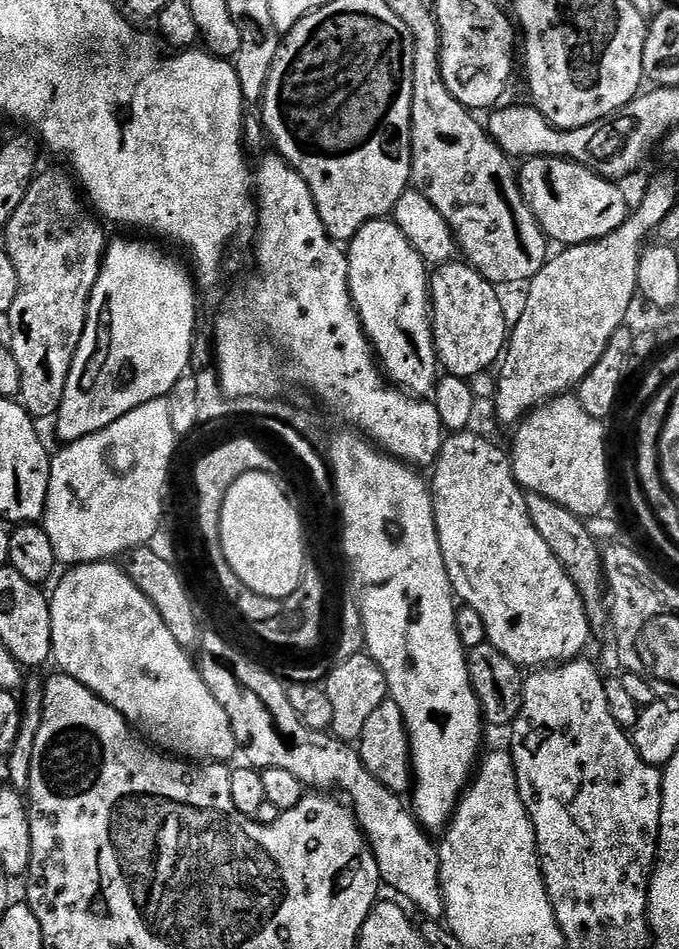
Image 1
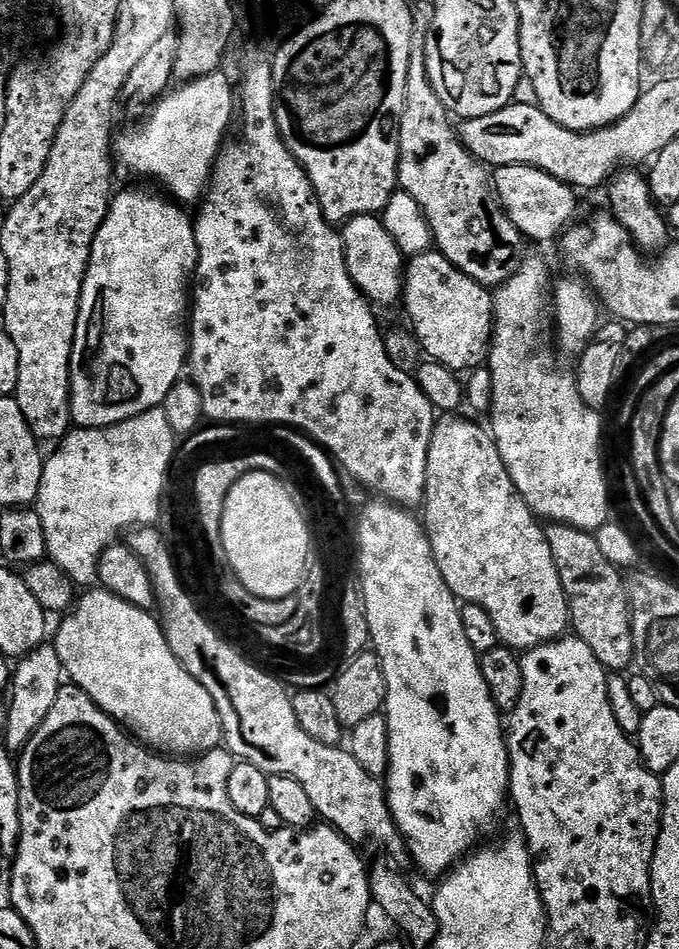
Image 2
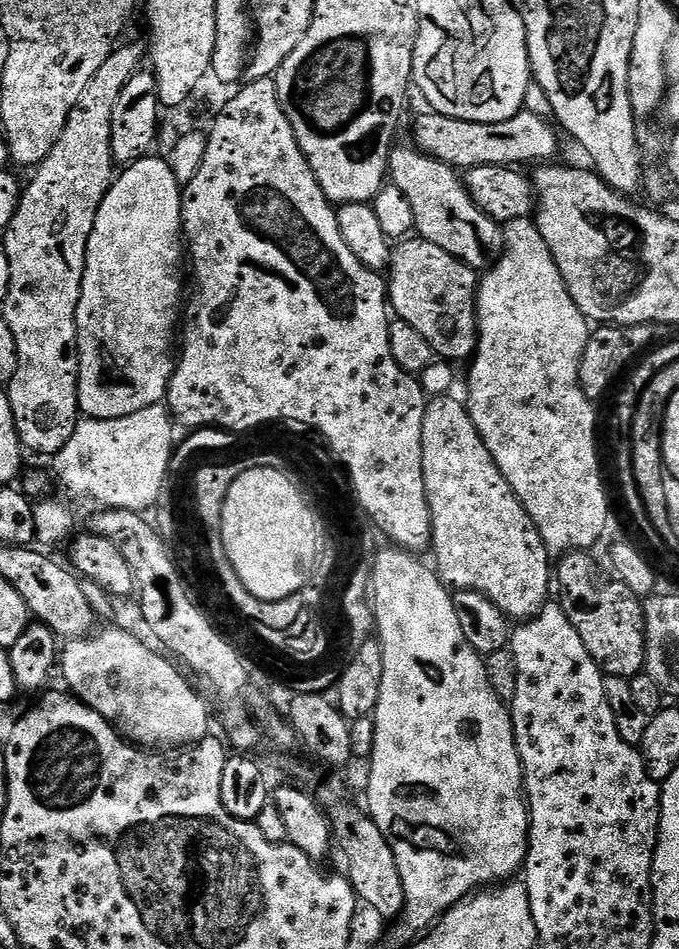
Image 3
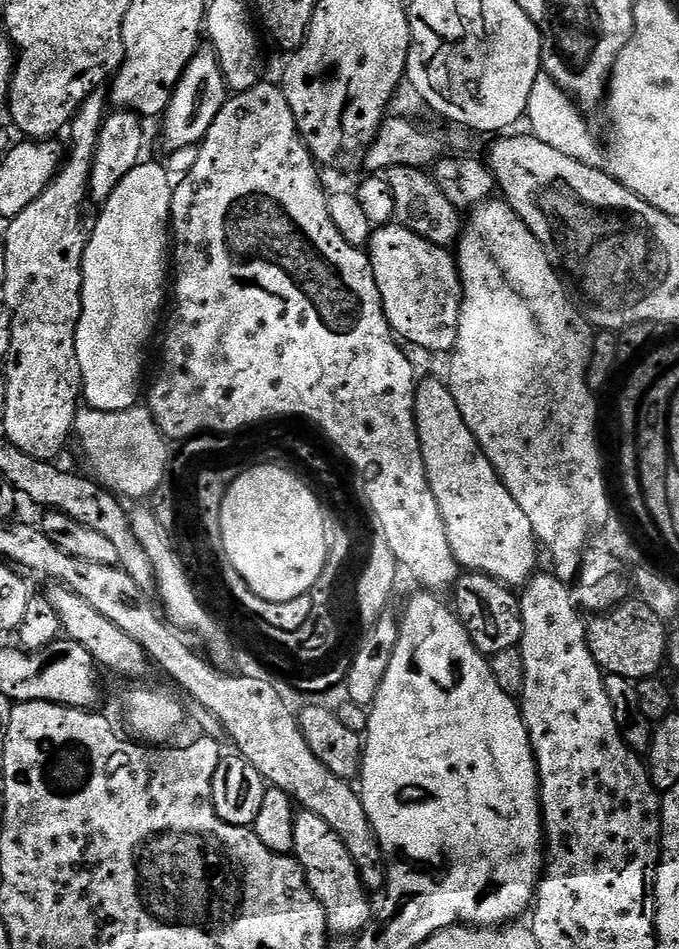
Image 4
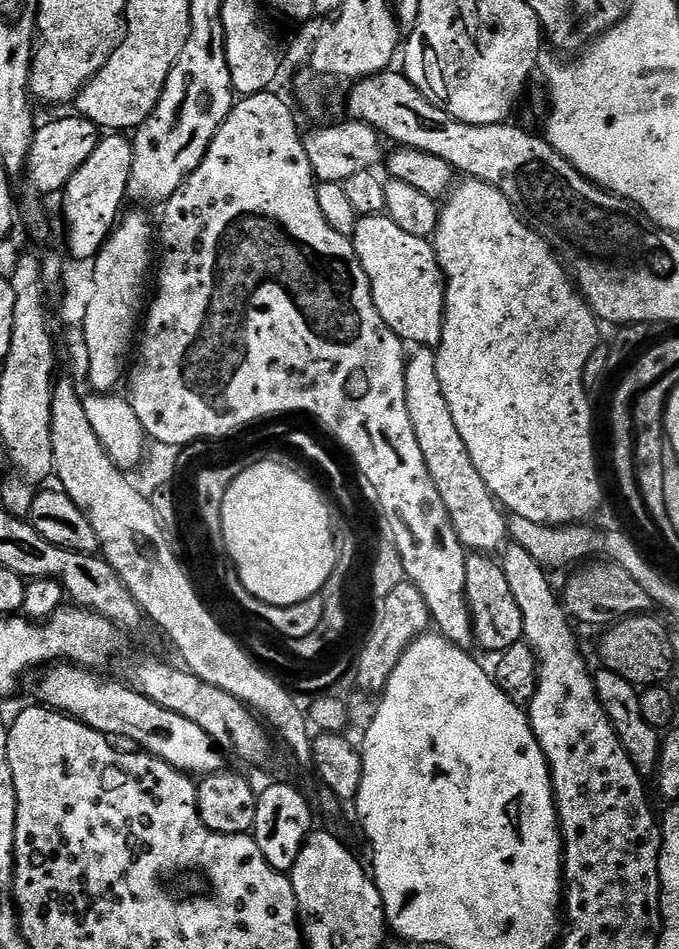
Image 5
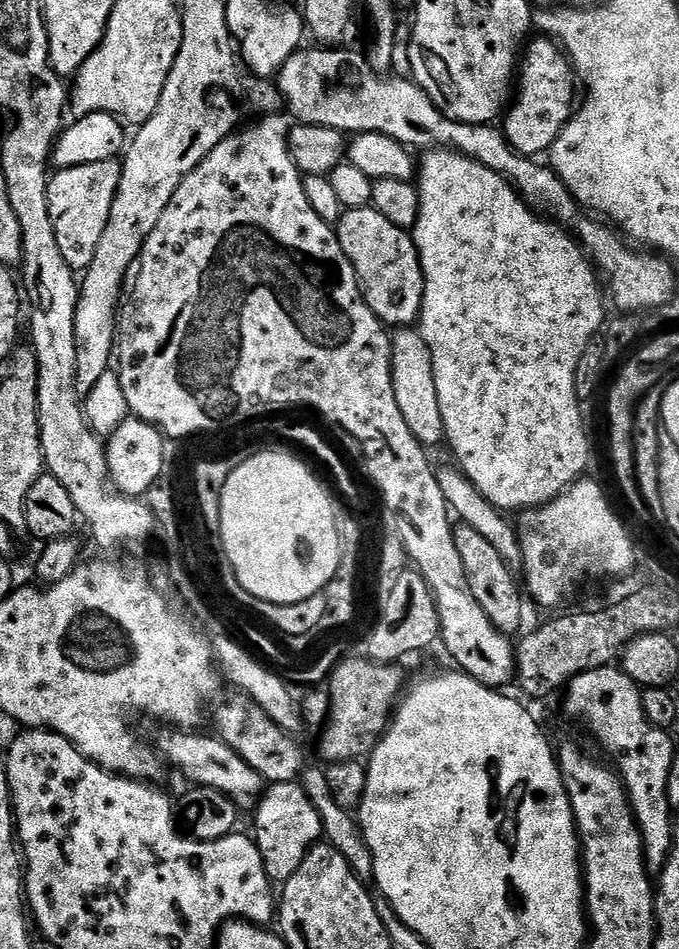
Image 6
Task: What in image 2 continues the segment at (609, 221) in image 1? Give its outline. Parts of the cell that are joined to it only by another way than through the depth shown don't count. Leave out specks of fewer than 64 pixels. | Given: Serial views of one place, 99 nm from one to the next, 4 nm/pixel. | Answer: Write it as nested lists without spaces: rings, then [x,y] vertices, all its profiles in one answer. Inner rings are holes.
[[[525,164],[502,166],[491,173],[491,178],[500,207],[504,209],[510,222],[514,222],[520,235],[529,241],[552,239],[555,241],[577,219],[577,189],[534,166]]]

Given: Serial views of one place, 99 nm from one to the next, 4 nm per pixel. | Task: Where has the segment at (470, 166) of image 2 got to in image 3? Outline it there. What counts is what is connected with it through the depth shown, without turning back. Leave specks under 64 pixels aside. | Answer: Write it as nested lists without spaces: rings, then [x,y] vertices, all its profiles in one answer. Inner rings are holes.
[[[396,146],[388,154],[387,179],[394,186],[398,186],[398,190],[402,190],[402,194],[406,194],[406,198],[410,201],[410,207],[414,210],[415,231],[418,233],[419,239],[434,242],[434,246],[442,246],[442,250],[446,250],[446,254],[454,254],[454,258],[458,258],[464,264],[469,264],[471,268],[477,270],[487,269],[493,263],[494,256],[488,252],[494,251],[495,248],[497,251],[498,245],[501,243],[501,225],[497,221],[491,220],[476,205],[457,169],[451,168],[449,164],[443,164],[441,160],[435,160],[433,156],[427,156],[425,152],[421,152],[415,146],[409,146],[409,148]]]

